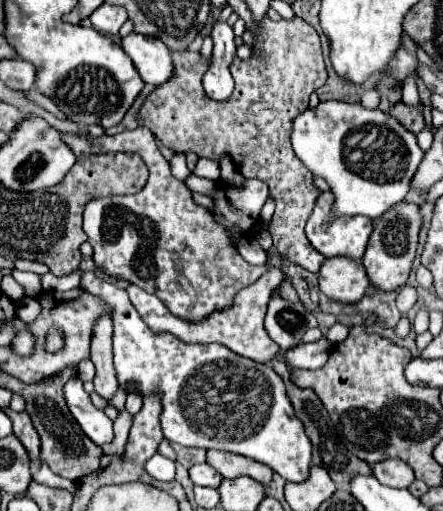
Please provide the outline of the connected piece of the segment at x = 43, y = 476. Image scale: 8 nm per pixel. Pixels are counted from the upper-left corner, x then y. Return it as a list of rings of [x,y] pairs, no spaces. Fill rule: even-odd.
[[[45,463],[40,465],[37,472],[32,475],[32,478],[38,483],[67,489],[71,494],[75,494],[76,487],[74,482],[54,474]]]

